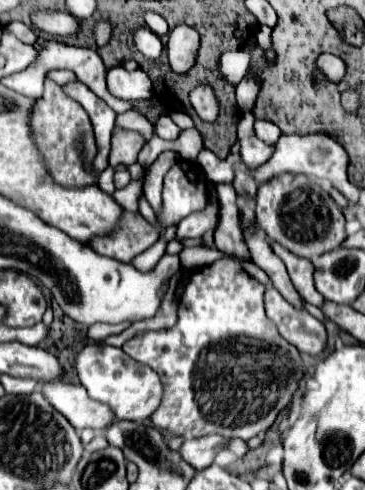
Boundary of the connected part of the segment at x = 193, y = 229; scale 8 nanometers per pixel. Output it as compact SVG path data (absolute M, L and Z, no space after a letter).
M209 196L207 206L199 212L189 214L185 220L177 224L177 240L179 238L201 238L207 230L213 230L217 226L217 216L219 216L219 204L215 202L213 196Z

